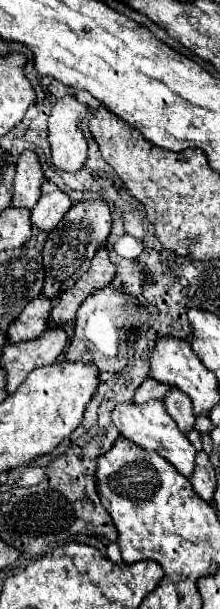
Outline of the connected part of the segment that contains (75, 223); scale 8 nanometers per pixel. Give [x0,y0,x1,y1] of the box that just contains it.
[43,201,111,297]

